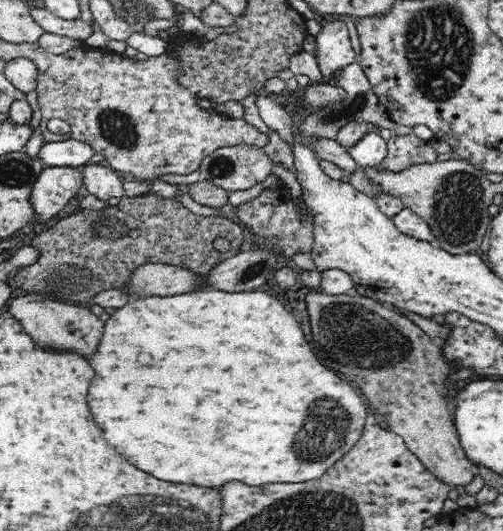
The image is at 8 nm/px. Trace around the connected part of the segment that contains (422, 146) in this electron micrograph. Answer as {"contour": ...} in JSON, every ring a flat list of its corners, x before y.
{"contour":[[393,133,386,140,385,157,376,165,377,172,400,173,419,165,419,163,435,163,435,149,415,134,401,136]]}

